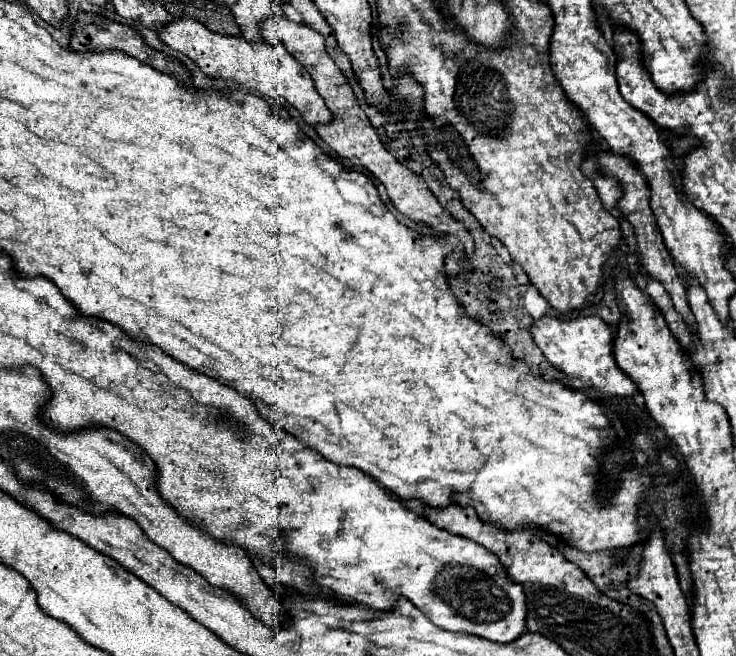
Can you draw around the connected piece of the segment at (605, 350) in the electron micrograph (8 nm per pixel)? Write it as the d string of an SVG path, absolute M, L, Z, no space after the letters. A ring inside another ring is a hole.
M542 316L532 322L532 338L536 346L542 350L546 360L562 370L564 374L580 378L588 388L596 388L606 394L614 394L620 398L634 396L634 382L620 372L612 352L612 330L600 316L578 316L578 318L564 318L564 316Z

